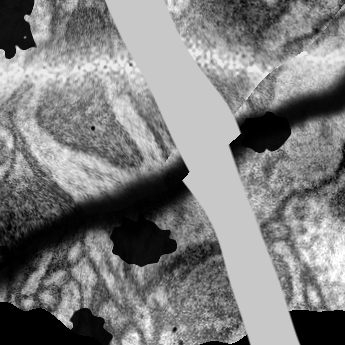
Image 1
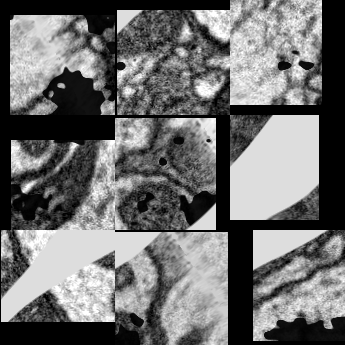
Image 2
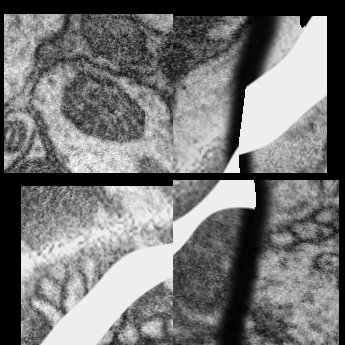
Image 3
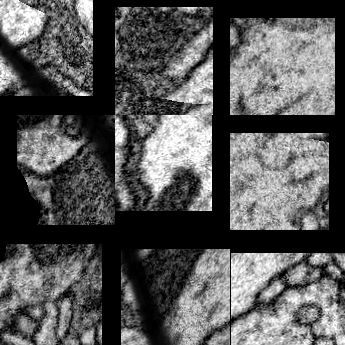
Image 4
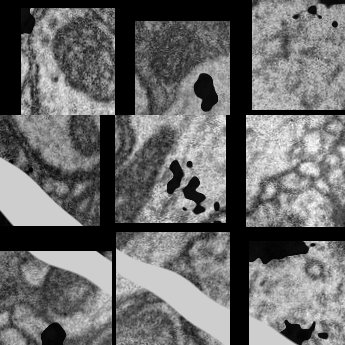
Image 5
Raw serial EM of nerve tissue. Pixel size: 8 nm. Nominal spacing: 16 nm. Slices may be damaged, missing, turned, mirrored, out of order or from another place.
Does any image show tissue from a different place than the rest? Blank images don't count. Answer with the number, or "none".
none

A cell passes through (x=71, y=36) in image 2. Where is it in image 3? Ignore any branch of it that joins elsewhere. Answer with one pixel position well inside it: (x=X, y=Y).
(x=313, y=230)

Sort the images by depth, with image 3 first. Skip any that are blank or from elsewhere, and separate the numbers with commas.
3, 4, 5, 2, 1

